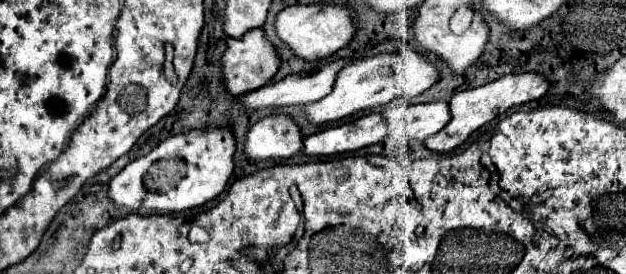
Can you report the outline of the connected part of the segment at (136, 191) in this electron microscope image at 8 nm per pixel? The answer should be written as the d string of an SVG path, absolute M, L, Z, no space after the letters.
M228 127L190 129L186 133L172 135L148 155L128 163L116 177L112 177L110 199L116 205L128 207L132 211L154 213L180 213L200 207L224 191L234 171L234 153L236 139Z

